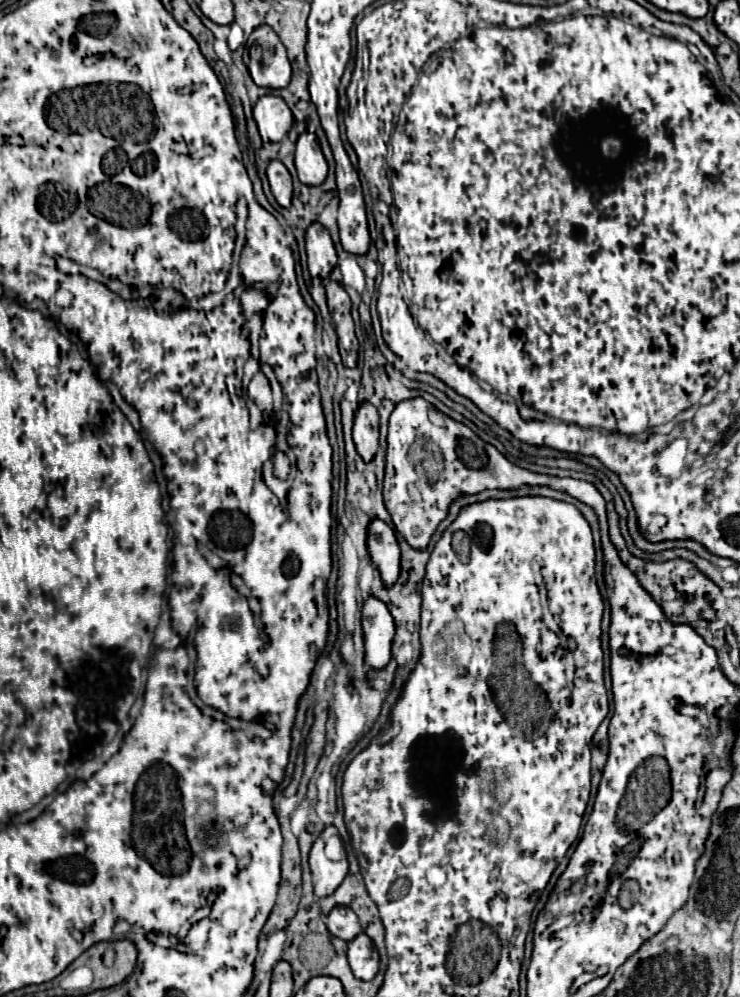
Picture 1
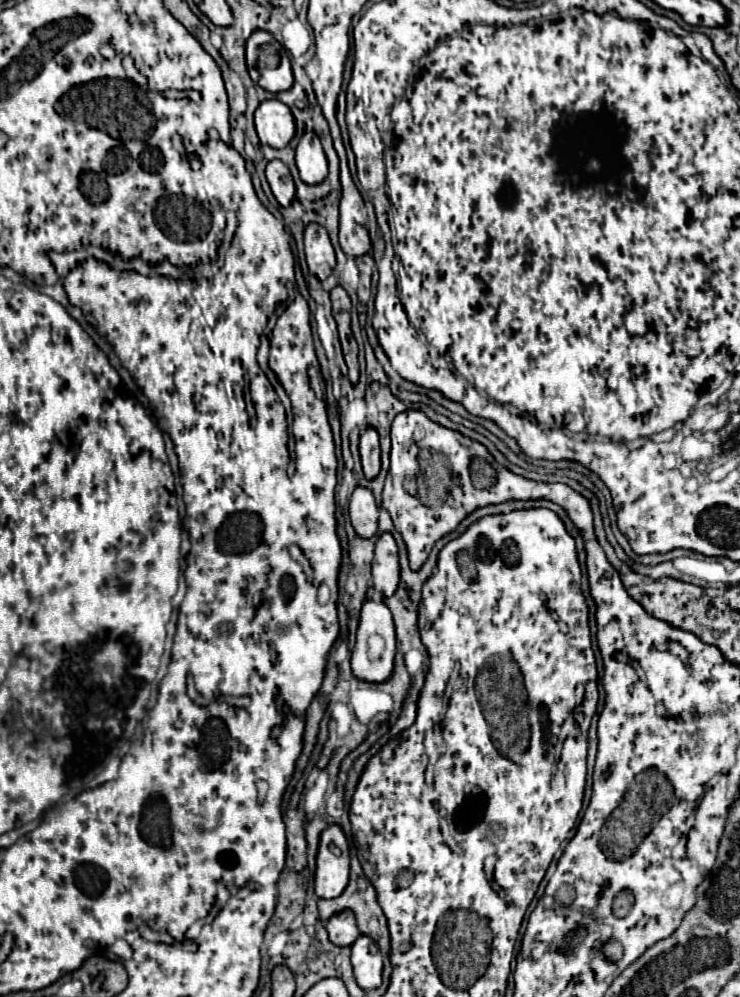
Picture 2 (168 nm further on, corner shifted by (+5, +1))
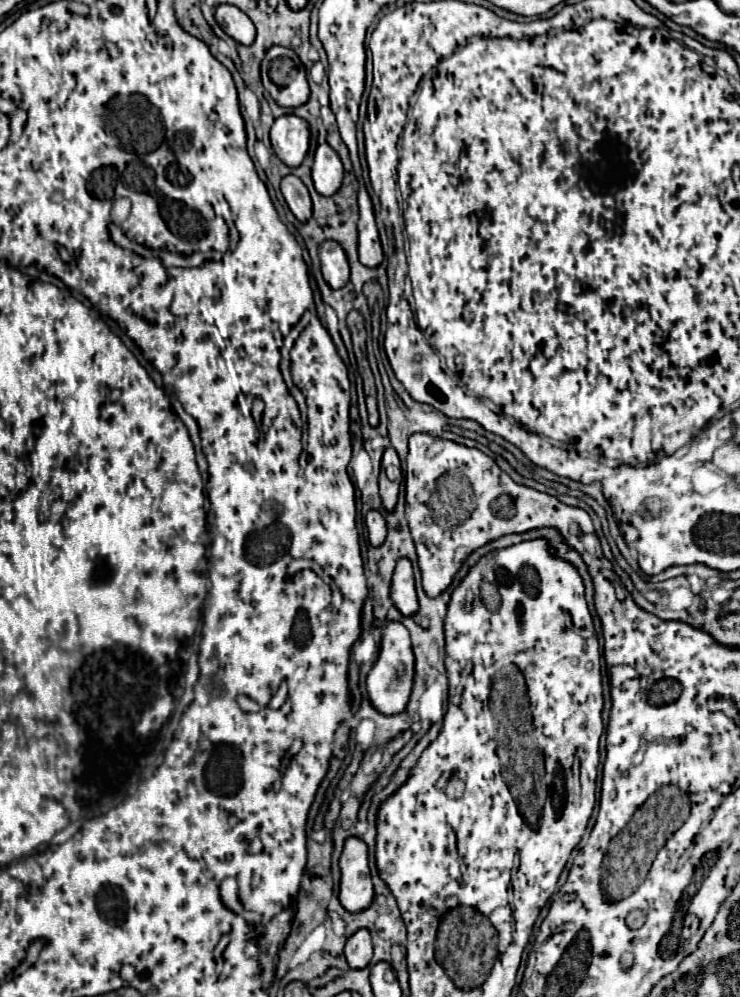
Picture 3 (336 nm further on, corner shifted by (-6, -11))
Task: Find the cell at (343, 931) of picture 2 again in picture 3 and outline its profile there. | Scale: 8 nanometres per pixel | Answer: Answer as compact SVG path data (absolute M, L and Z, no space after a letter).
M361 929L347 939L345 957L347 957L347 963L349 963L351 969L365 969L371 963L373 943L371 943L369 931Z

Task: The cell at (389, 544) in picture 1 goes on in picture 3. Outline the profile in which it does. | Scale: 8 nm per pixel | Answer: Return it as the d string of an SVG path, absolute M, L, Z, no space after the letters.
M399 559L395 573L393 573L393 585L391 585L391 599L395 607L405 615L411 617L419 611L417 595L415 595L415 581L413 581L413 569L409 559Z

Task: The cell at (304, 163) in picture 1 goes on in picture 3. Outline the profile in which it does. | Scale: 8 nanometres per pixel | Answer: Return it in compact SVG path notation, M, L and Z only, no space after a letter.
M327 143L319 145L315 151L315 161L313 161L313 181L315 189L321 195L333 195L343 181L343 163L335 149Z

